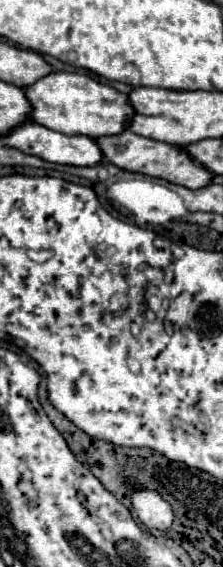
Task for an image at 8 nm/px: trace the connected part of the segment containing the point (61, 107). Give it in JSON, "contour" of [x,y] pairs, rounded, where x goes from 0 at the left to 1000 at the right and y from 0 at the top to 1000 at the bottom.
{"contour":[[[238,125],[157,143],[148,150],[121,150],[112,171],[139,185],[139,217],[300,238],[390,238],[408,245],[453,238],[516,238],[570,228],[570,206],[587,206],[587,185],[570,185],[561,164],[534,164],[489,150],[435,146],[426,139],[372,129]]]}

